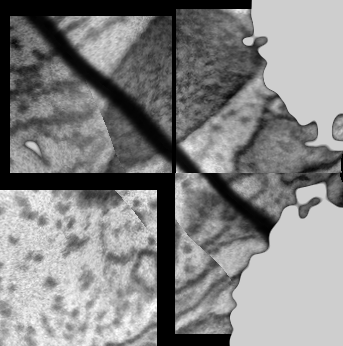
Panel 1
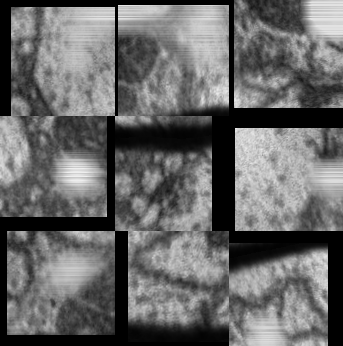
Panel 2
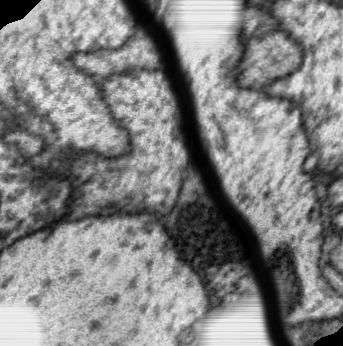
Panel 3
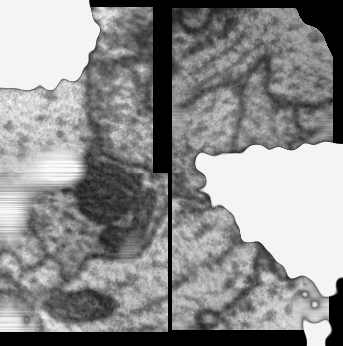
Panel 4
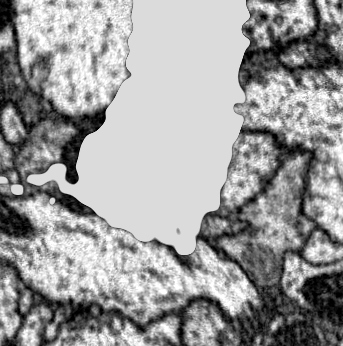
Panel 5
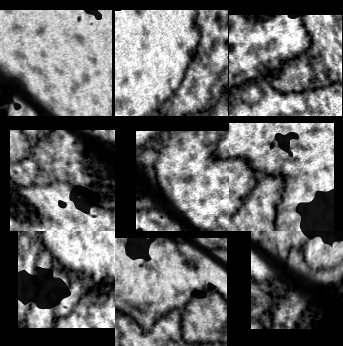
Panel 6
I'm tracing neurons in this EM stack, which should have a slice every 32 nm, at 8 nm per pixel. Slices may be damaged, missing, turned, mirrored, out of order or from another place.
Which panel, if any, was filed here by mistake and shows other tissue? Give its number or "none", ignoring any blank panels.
1

